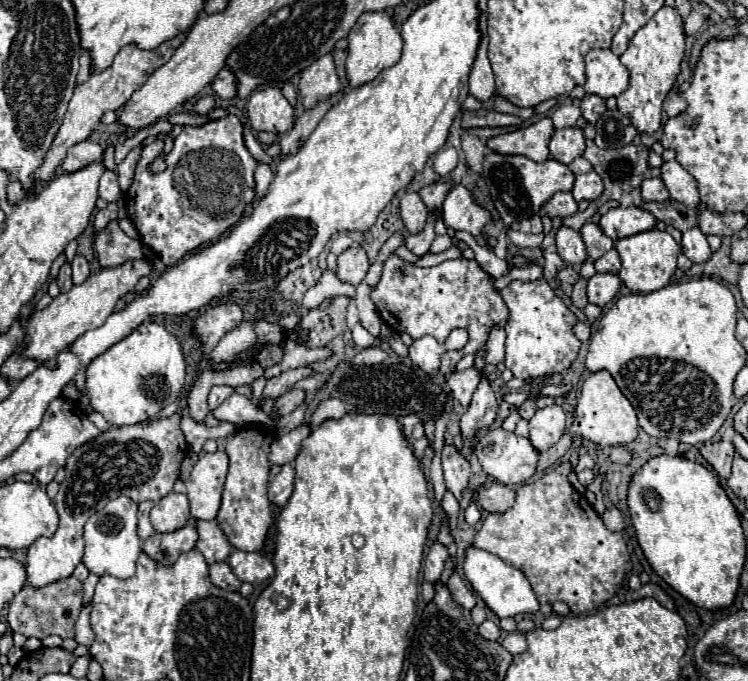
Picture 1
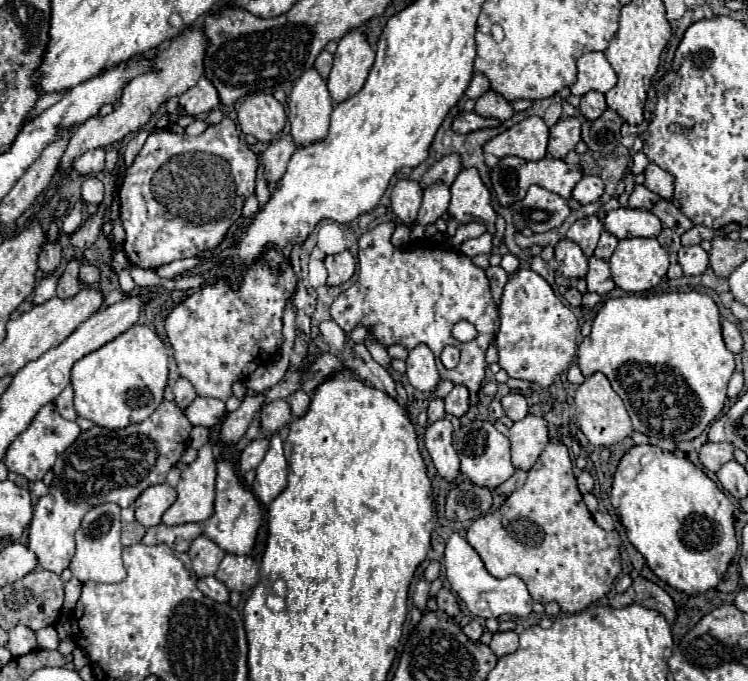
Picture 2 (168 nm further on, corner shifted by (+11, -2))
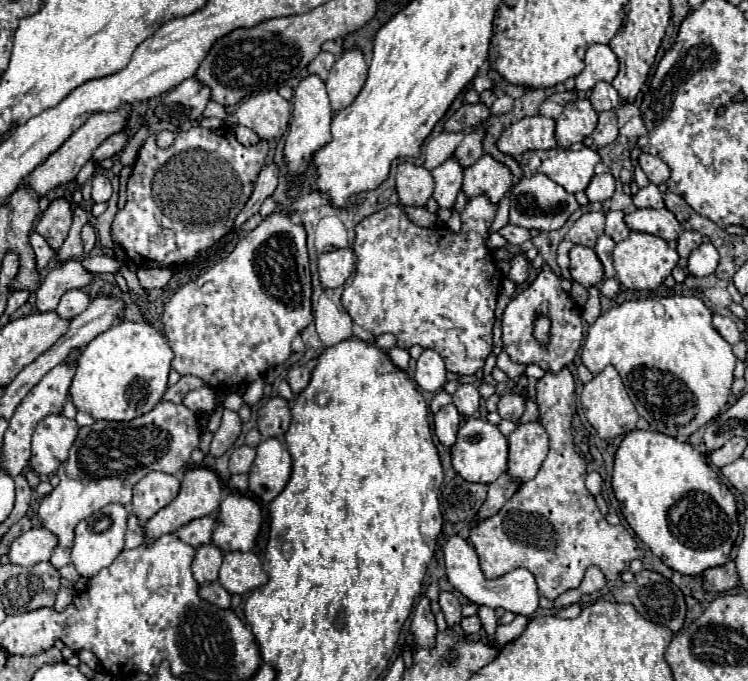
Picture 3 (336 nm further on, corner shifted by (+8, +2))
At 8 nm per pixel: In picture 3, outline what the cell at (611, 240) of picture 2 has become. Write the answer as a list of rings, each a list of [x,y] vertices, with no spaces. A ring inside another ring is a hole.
[[[609,212],[607,214],[607,224],[605,224],[605,234],[611,236],[615,242],[621,242],[623,238],[629,236],[629,228],[623,222],[623,212]]]

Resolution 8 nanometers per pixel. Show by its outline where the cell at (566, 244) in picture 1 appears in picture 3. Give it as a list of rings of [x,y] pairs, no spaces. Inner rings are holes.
[[[575,244],[569,252],[569,258],[571,258],[569,272],[575,282],[589,288],[589,286],[595,286],[603,280],[603,266],[591,248]]]

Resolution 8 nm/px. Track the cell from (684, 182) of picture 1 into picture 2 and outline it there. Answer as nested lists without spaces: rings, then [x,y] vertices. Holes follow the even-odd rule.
[[[650,162],[644,170],[644,186],[652,192],[656,192],[660,198],[670,200],[672,198],[672,176],[668,176],[668,172],[664,172],[658,164]]]

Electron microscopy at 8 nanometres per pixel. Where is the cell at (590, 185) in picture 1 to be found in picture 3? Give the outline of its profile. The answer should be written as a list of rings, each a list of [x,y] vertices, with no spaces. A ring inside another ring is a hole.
[[[595,174],[585,190],[589,202],[603,202],[603,200],[609,200],[615,192],[615,180],[611,174]]]

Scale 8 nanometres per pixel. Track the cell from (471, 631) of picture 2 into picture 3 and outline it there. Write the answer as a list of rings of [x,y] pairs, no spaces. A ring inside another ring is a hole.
[[[469,616],[469,618],[463,618],[461,620],[461,628],[463,628],[465,634],[477,634],[483,626],[481,626],[479,616]]]

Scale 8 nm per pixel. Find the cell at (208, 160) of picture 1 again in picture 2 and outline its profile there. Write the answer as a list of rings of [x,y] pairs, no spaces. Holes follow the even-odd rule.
[[[224,118],[216,126],[208,126],[200,136],[174,132],[150,134],[120,188],[120,220],[126,230],[124,254],[128,262],[138,268],[156,270],[174,260],[214,250],[224,240],[228,228],[242,216],[246,198],[254,194],[256,170],[258,156],[240,142],[240,132],[230,118]]]

